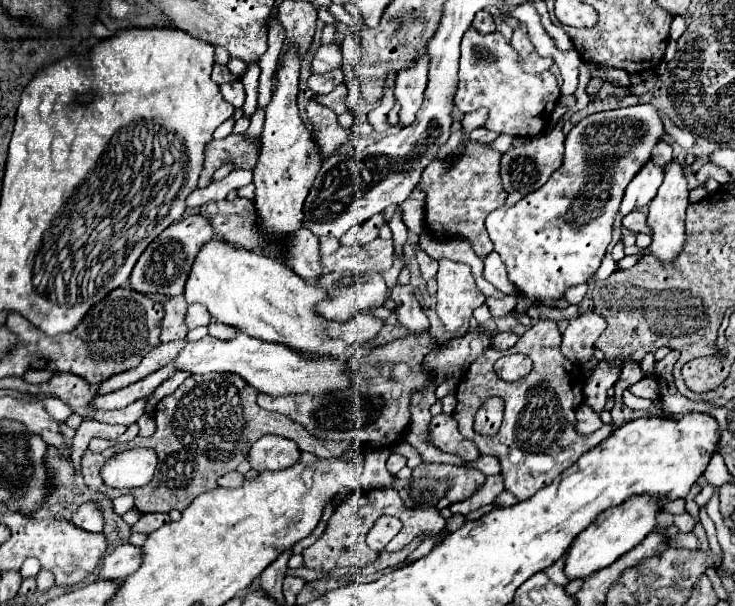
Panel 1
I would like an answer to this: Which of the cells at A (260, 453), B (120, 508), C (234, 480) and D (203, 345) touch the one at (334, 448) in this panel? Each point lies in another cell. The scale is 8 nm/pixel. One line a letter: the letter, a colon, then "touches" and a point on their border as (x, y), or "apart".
A: touches (280, 436)
B: touches (133, 497)
C: touches (225, 475)
D: touches (222, 372)

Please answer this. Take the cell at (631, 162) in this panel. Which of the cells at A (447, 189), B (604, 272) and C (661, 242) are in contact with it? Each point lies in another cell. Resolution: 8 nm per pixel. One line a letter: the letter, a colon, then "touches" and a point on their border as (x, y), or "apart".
A: touches (485, 226)
B: touches (600, 263)
C: apart

